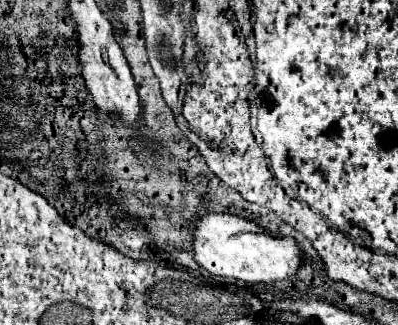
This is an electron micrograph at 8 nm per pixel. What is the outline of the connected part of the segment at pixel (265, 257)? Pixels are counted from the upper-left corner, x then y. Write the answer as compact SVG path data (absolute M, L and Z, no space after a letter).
M208 212L194 220L192 230L194 260L216 276L238 278L244 282L274 282L290 276L302 264L302 254L294 240L274 238L270 234L254 234L254 222L228 212Z

